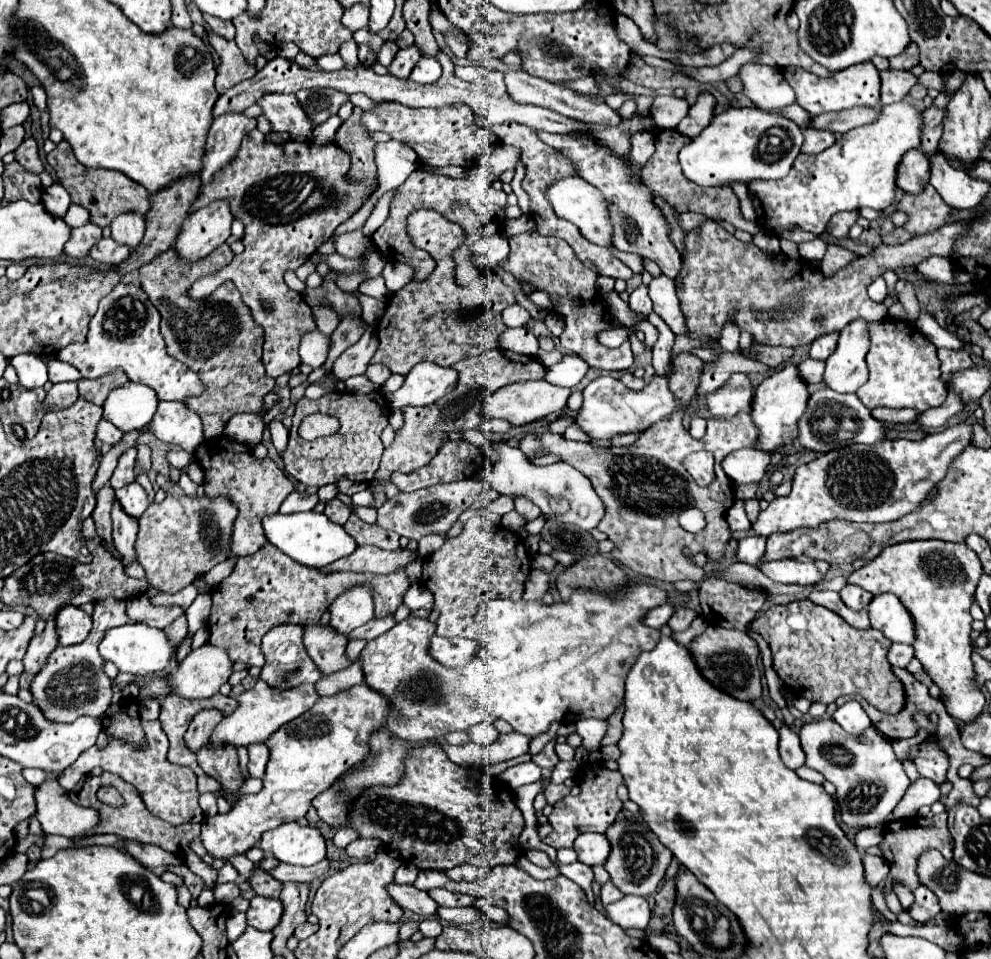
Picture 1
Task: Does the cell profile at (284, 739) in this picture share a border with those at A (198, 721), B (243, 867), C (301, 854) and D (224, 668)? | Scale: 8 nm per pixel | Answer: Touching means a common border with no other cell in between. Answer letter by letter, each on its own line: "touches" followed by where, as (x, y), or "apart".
A: apart
B: touches (235, 854)
C: touches (274, 827)
D: apart

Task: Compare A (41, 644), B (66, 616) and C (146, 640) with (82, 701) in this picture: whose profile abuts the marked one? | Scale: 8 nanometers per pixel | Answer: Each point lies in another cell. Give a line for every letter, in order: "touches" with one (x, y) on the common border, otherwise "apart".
A: touches (46, 661)
B: touches (84, 639)
C: touches (103, 636)

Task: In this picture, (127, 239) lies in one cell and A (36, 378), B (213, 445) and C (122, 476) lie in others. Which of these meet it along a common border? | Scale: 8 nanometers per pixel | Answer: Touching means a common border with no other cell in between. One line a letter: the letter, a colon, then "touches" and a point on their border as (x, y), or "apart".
A: apart
B: apart
C: apart

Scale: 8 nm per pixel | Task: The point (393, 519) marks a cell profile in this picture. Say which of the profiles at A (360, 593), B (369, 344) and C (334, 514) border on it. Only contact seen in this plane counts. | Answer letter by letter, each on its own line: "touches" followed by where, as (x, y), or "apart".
A: apart
B: apart
C: apart

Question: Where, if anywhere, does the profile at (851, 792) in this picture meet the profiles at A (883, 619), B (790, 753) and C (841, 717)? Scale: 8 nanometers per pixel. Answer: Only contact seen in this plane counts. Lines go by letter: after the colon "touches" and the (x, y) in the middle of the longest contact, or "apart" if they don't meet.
A: apart
B: touches (802, 749)
C: touches (846, 731)

